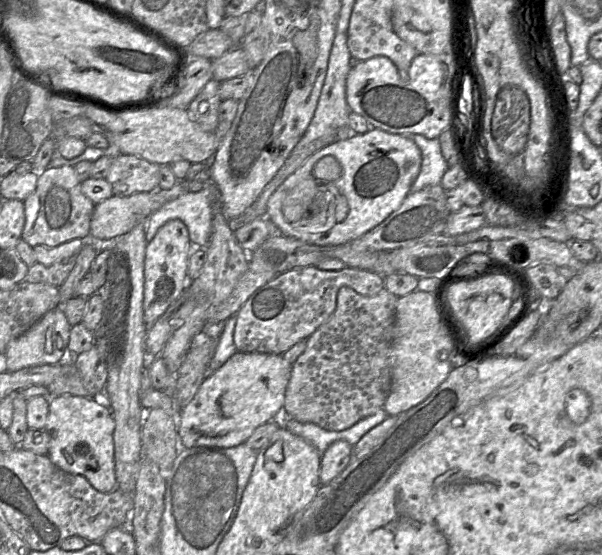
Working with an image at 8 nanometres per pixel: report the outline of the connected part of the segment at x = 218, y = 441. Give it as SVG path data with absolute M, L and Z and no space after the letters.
M237 351L223 366L208 373L193 399L180 409L179 447L231 448L245 443L259 426L272 421L284 406L291 371L292 365L282 355Z

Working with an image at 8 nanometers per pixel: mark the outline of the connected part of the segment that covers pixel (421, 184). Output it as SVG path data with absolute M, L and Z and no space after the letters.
M400 134L415 142L421 151L421 168L419 175L413 182L410 193L420 191L428 185L440 184L448 169L438 138L428 139L420 134Z

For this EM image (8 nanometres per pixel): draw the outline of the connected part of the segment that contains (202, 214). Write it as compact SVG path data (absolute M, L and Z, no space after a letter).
M210 182L199 192L187 192L165 203L147 220L147 243L166 222L179 219L186 225L193 246L207 247L212 234L215 201L217 201L217 190Z

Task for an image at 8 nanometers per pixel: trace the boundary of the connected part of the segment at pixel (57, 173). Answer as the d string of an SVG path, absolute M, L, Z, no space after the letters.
M64 165L38 171L36 189L23 201L25 225L21 238L30 246L58 246L73 239L89 240L95 204L82 193L73 167Z

